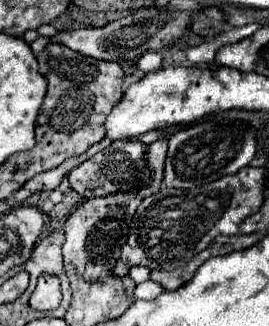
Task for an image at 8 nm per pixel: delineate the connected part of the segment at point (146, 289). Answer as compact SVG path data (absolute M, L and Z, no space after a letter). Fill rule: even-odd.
M149 279L149 281L137 285L135 297L137 297L137 299L155 299L155 297L159 297L159 293L163 293L163 291L165 291L163 285L159 285L157 281Z

